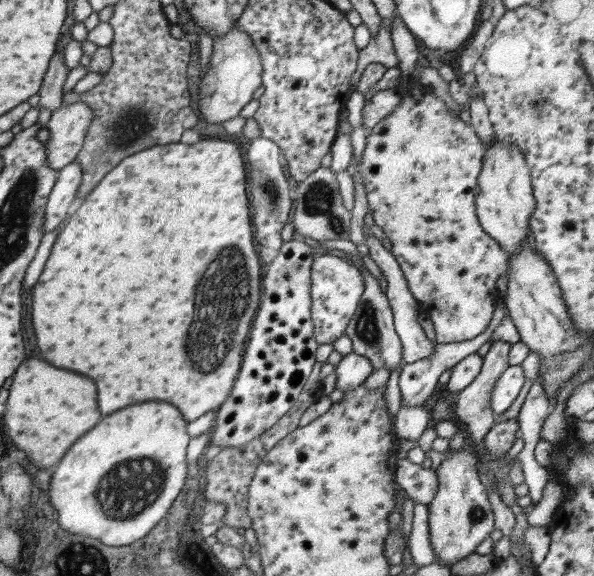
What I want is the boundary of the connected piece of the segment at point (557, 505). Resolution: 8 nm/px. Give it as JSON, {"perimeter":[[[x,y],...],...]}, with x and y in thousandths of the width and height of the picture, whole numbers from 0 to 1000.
{"perimeter":[[[926,835],[918,844],[914,865],[904,877],[892,882],[887,891],[887,905],[897,915],[921,913],[941,891],[949,873],[948,844]]]}

